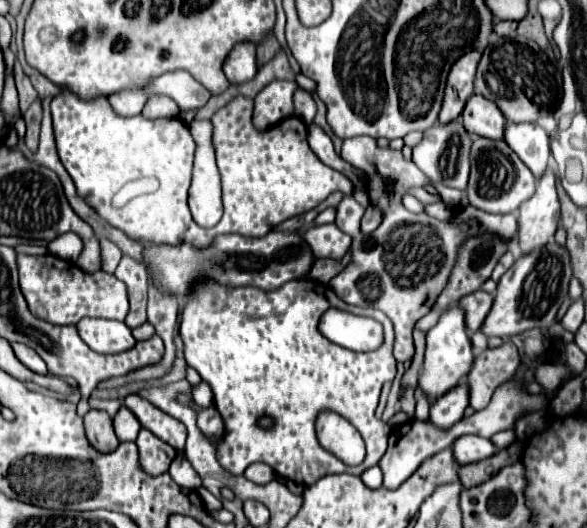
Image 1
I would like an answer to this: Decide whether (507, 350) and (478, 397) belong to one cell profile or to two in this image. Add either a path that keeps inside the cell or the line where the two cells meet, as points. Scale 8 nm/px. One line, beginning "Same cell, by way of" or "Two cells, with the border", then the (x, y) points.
Same cell, by way of (481, 388)

